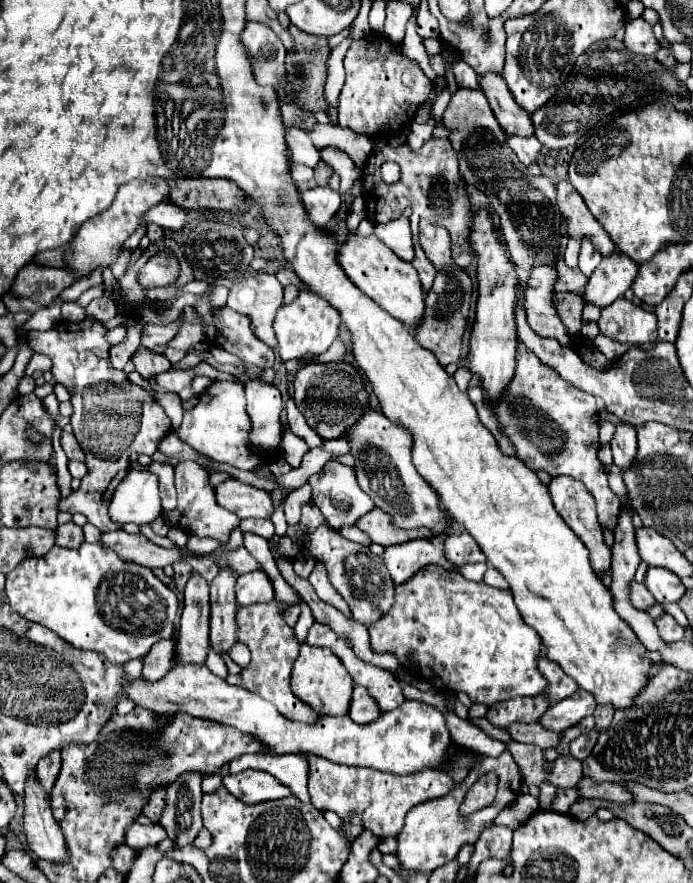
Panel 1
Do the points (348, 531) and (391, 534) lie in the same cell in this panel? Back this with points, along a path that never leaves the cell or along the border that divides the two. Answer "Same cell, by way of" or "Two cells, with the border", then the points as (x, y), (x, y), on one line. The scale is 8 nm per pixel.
Two cells, with the border (356, 525), (357, 528), (360, 528), (363, 532), (366, 532), (366, 535), (370, 536), (372, 543)

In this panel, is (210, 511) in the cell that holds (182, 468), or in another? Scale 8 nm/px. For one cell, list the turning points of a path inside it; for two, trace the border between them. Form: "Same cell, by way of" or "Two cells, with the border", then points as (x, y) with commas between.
Same cell, by way of (197, 488)

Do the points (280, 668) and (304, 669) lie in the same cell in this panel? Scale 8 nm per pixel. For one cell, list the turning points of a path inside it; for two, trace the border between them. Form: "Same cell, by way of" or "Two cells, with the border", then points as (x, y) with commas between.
Two cells, with the border (301, 644), (299, 657), (292, 669), (291, 686), (294, 695), (297, 695), (298, 699), (302, 700), (302, 703), (307, 703), (311, 708), (314, 708)

